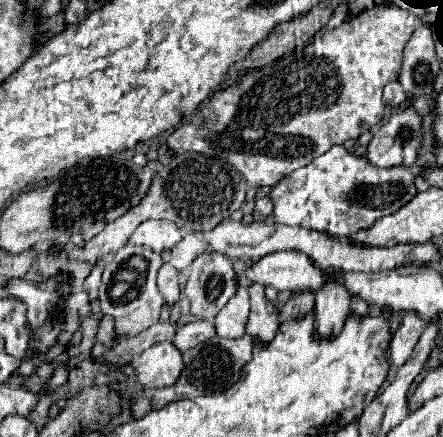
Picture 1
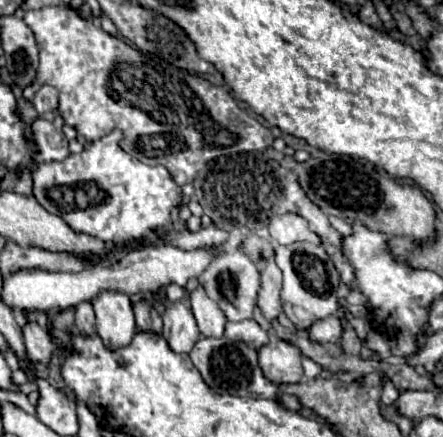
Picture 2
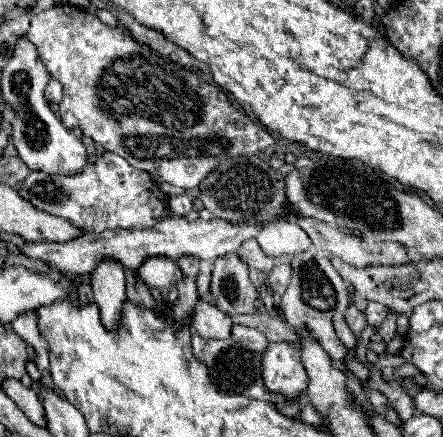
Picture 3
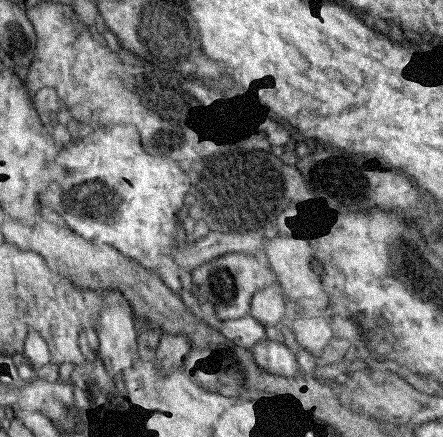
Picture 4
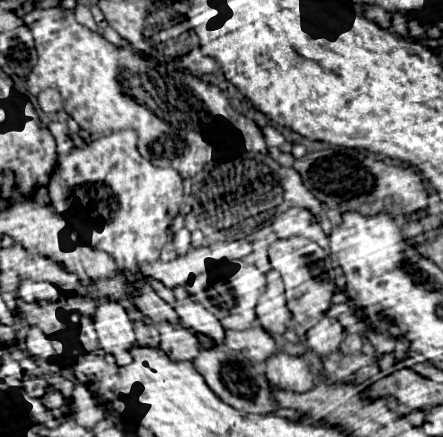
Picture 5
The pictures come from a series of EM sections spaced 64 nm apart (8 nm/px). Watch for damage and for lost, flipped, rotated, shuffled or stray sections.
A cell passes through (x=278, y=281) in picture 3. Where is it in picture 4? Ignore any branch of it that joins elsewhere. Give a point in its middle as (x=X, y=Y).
(x=268, y=307)

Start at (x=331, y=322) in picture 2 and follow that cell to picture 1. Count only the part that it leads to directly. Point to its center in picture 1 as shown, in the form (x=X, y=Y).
(x=105, y=333)

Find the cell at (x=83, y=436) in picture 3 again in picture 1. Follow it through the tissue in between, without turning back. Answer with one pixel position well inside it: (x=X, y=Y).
(x=387, y=410)

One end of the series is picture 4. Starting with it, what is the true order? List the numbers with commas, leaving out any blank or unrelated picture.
4, 5, 2, 1, 3

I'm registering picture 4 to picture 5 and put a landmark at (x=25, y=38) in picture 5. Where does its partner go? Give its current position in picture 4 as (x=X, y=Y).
(x=28, y=35)

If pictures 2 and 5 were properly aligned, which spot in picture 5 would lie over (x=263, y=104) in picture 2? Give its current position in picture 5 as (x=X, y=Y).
(x=257, y=101)

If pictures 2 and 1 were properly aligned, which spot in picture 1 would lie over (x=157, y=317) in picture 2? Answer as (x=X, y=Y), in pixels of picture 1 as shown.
(x=285, y=317)

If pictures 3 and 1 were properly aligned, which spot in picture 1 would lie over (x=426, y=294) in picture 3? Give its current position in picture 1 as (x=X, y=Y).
(x=16, y=294)

